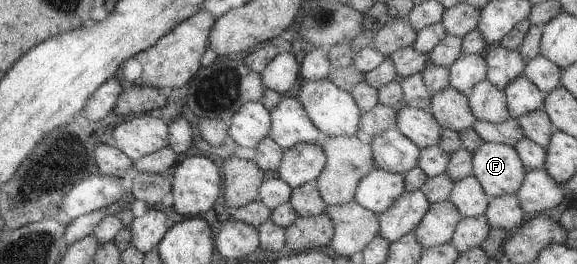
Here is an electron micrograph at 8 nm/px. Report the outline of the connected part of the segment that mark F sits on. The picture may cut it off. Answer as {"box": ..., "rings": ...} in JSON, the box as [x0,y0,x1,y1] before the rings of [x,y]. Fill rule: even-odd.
{"box":[471,141,525,199],"rings":[[[482,141],[471,155],[471,175],[489,199],[516,192],[525,170],[514,147]]]}

